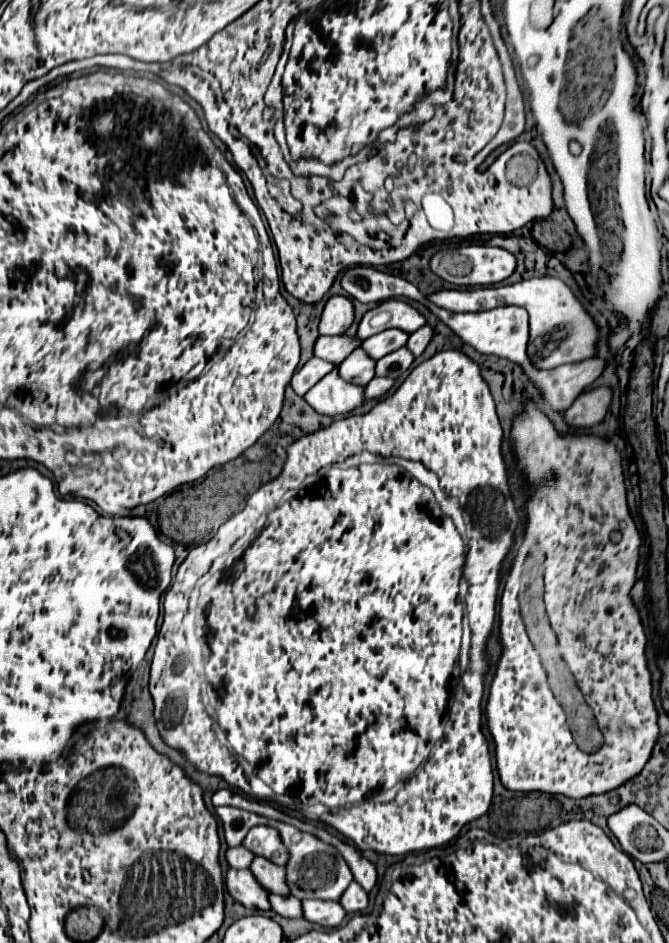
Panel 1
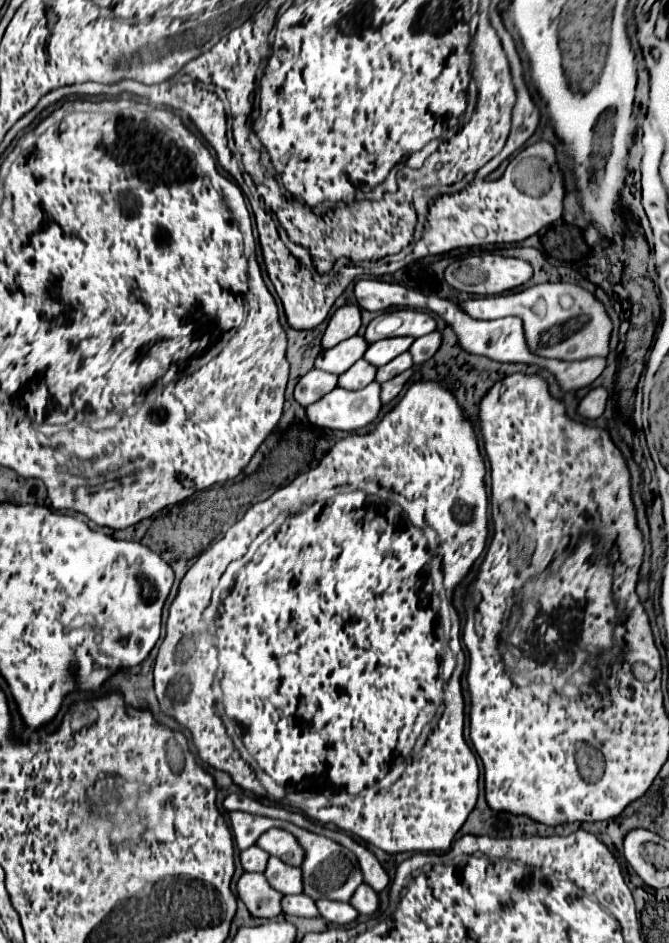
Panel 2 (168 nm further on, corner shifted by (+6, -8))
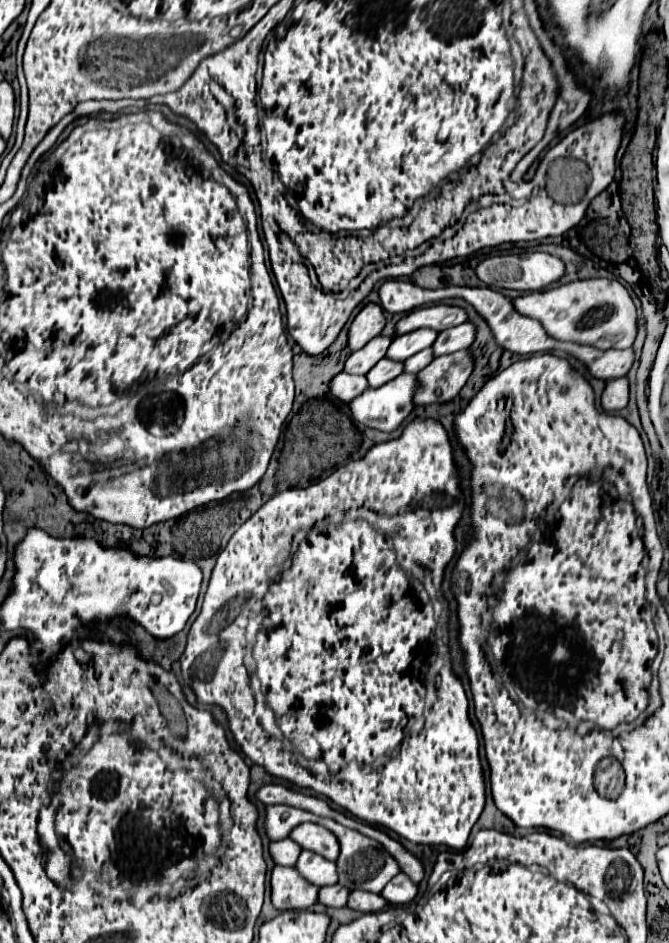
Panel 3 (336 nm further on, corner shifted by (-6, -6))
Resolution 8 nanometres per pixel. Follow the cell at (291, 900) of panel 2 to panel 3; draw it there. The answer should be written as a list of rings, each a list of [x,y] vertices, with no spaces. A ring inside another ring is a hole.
[[[330,885],[330,887],[320,889],[318,901],[324,903],[326,907],[344,907],[348,903],[348,895],[350,895],[350,889],[342,885]]]

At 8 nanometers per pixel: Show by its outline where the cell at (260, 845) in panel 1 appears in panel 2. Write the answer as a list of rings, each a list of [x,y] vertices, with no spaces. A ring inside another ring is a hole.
[[[270,829],[258,837],[256,847],[264,849],[268,855],[282,859],[290,867],[300,867],[302,863],[302,849],[288,831]]]

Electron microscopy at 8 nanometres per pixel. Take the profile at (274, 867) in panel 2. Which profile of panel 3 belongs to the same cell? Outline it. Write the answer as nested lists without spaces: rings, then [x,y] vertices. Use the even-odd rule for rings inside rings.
[[[304,851],[302,857],[298,859],[296,869],[302,873],[302,877],[308,877],[310,883],[314,883],[318,887],[338,883],[336,861],[328,861],[322,855],[318,855],[318,853]]]

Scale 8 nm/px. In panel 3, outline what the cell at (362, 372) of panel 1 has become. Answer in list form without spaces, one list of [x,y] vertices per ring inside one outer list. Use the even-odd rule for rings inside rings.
[[[382,359],[374,365],[374,369],[370,369],[370,373],[366,375],[366,379],[370,381],[370,387],[382,387],[384,383],[396,379],[400,373],[404,371],[404,363],[402,361],[392,361],[392,359]]]

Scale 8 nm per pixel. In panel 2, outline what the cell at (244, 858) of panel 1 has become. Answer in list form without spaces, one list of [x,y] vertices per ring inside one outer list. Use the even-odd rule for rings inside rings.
[[[248,847],[246,851],[240,853],[240,863],[242,863],[242,869],[244,871],[258,871],[262,873],[264,867],[266,867],[266,851],[262,851],[260,847]]]

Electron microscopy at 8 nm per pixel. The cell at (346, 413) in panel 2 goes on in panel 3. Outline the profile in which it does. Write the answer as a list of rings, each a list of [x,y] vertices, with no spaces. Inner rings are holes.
[[[402,373],[378,389],[366,389],[350,403],[352,417],[378,431],[394,431],[412,413],[414,395],[420,389],[418,375]]]

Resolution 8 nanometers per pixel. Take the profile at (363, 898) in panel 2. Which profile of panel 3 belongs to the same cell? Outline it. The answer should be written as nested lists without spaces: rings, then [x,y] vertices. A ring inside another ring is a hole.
[[[398,873],[382,891],[382,897],[386,897],[392,905],[404,905],[410,903],[416,895],[418,895],[418,885],[406,875],[406,873]]]

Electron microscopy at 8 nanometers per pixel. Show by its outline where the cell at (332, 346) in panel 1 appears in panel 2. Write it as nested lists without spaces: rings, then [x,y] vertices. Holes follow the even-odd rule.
[[[354,335],[342,343],[338,343],[332,349],[320,351],[316,361],[314,361],[314,367],[328,371],[328,373],[334,373],[334,375],[342,375],[346,369],[352,367],[354,361],[362,359],[366,349],[368,349],[368,343],[362,337]]]

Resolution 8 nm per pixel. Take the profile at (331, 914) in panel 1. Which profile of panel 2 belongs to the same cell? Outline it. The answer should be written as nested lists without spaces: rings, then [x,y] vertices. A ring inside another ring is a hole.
[[[320,899],[320,901],[316,901],[316,907],[320,911],[320,917],[324,917],[328,923],[336,923],[336,925],[348,925],[358,917],[358,911],[350,903]]]

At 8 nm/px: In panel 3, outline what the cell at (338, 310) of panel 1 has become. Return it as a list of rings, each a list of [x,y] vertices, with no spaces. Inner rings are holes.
[[[368,303],[352,321],[348,331],[348,345],[352,351],[362,349],[370,339],[382,333],[384,329],[384,313],[382,307],[376,303]]]

